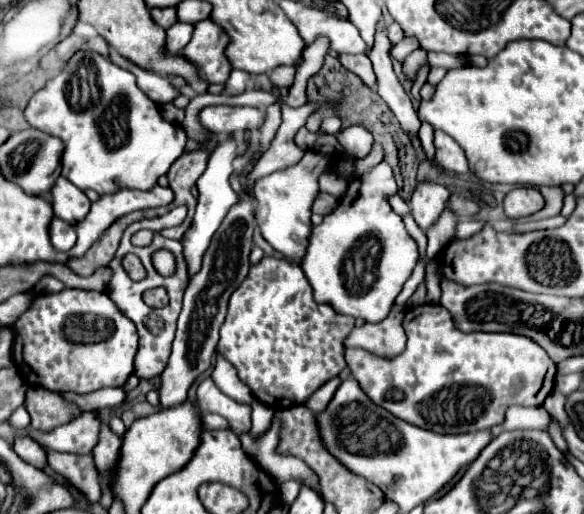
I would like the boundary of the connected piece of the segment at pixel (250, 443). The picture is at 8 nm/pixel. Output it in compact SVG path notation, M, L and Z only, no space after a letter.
M275 411L270 429L261 437L253 438L244 433L240 436L242 448L260 464L278 484L286 480L300 480L304 486L312 486L318 490L318 476L300 460L286 454L280 454L276 448L279 444L281 420L278 411Z

